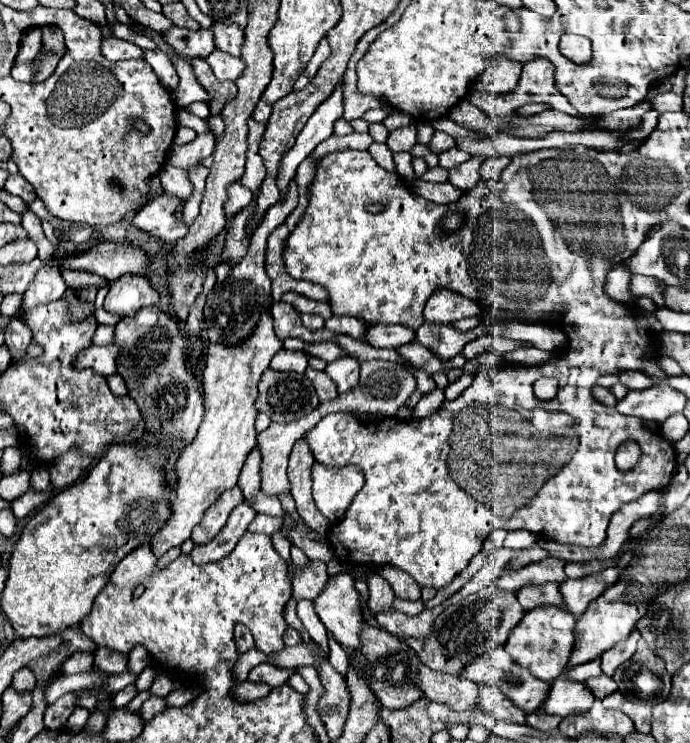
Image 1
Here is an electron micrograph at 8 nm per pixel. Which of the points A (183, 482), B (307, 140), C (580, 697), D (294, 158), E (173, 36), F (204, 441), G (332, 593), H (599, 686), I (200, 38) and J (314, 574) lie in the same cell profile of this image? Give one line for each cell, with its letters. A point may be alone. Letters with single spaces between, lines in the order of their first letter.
A F
B D
C
E I
G
H
J

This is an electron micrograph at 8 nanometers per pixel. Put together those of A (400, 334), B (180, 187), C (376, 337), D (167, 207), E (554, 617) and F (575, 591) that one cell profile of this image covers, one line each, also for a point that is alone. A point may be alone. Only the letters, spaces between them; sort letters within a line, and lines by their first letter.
A C
B
D
E
F

